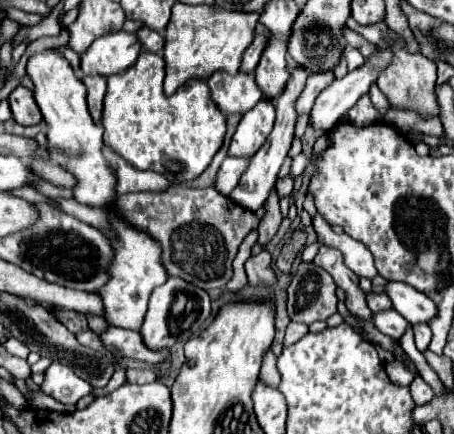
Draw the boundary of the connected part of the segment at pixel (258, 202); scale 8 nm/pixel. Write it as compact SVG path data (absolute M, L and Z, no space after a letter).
M300 67L292 73L292 79L288 81L284 93L278 97L276 101L276 123L274 123L274 129L270 133L270 137L266 139L266 143L260 147L260 151L250 159L250 165L248 169L244 171L244 175L240 177L240 183L234 187L234 191L230 193L230 199L236 201L238 205L242 205L244 209L250 209L250 211L258 211L266 199L270 197L270 191L274 189L274 183L276 183L276 177L278 177L278 171L288 155L288 149L292 145L292 135L294 135L294 125L296 125L296 111L294 111L294 99L300 95L300 91L304 89L304 83L306 83L306 71L302 71Z

